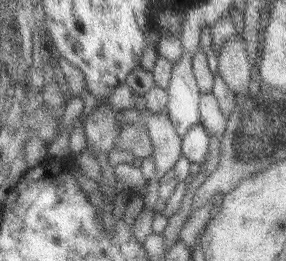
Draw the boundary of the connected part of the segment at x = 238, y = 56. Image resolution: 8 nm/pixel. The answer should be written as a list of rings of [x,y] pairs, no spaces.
[[[240,34],[226,39],[220,46],[217,52],[217,66],[217,73],[238,100],[248,95],[250,71],[254,65],[248,62],[246,47]]]

